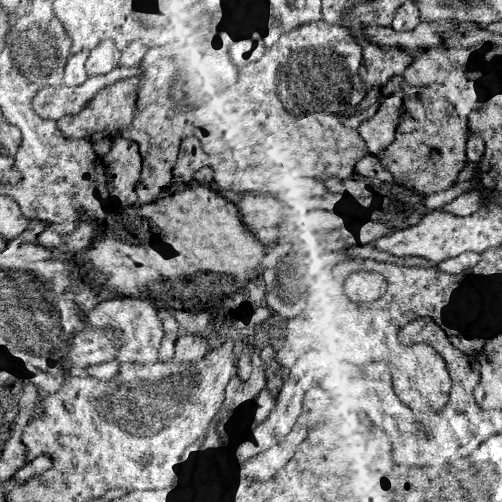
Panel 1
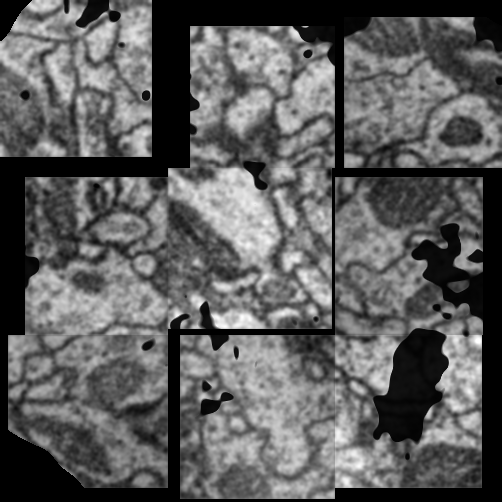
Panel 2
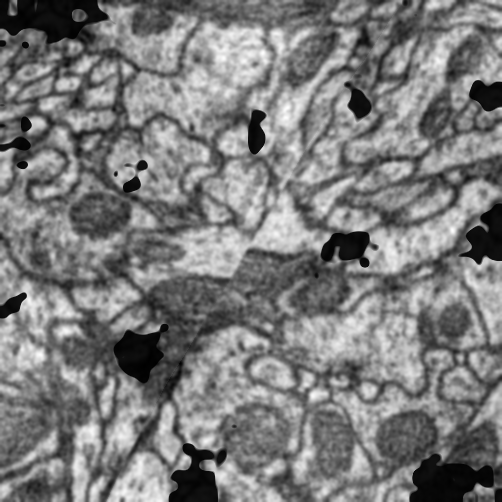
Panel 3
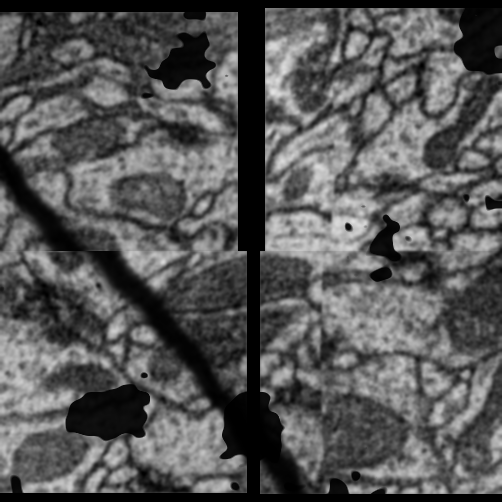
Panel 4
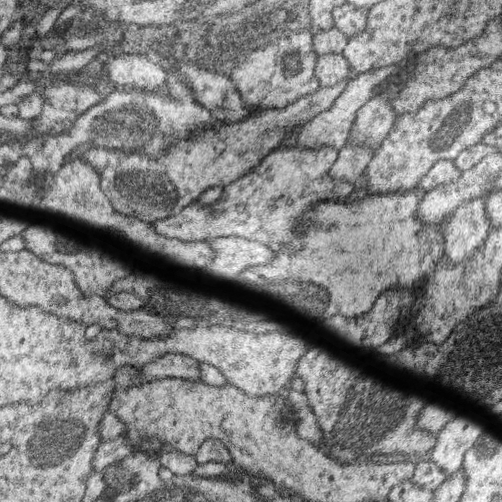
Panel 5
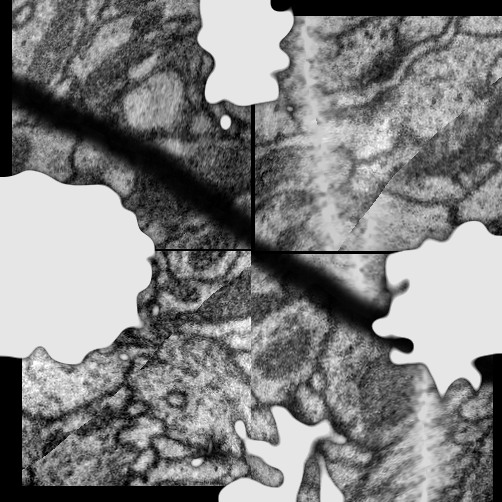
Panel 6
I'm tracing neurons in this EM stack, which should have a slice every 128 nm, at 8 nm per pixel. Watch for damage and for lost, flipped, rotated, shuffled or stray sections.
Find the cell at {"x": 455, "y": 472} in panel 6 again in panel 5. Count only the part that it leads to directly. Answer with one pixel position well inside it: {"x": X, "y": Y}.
{"x": 446, "y": 496}

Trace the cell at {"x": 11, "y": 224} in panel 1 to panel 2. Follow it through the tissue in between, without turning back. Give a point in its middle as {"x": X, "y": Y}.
{"x": 100, "y": 40}

